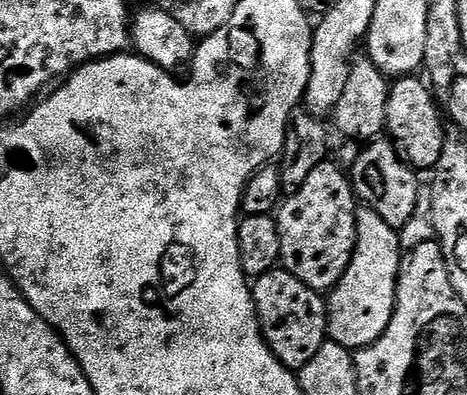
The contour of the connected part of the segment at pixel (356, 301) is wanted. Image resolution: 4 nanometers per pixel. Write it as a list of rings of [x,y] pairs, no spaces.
[[[361,207],[356,213],[356,245],[352,251],[350,262],[342,274],[342,278],[336,283],[335,288],[327,293],[326,303],[328,306],[328,340],[334,344],[340,344],[349,350],[359,350],[370,346],[390,326],[390,318],[396,309],[396,283],[400,273],[400,240],[397,229],[386,226],[374,210]]]

